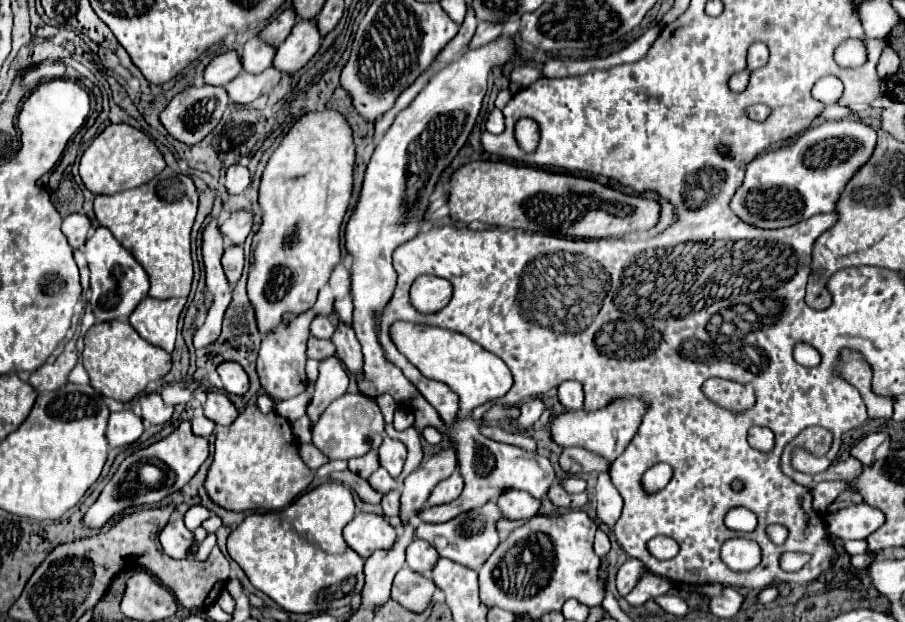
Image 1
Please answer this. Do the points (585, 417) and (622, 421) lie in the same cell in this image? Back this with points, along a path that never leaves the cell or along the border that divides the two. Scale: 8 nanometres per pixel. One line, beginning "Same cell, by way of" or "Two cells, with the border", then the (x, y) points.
Same cell, by way of (602, 427)

